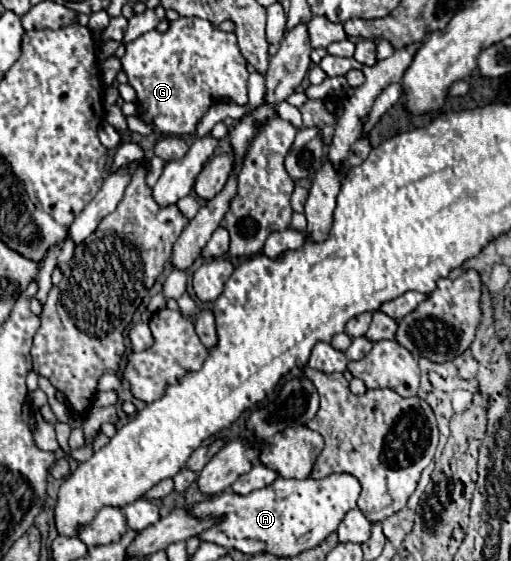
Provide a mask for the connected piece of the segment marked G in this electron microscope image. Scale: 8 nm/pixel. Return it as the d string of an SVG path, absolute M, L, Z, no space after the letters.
M179 18L169 24L167 32L145 32L137 40L125 46L125 56L121 58L123 72L129 78L129 84L137 92L139 116L143 120L155 122L155 134L161 136L187 136L195 132L199 118L209 110L215 100L231 100L239 106L247 106L247 62L243 60L237 38L233 32L221 32L207 20Z

